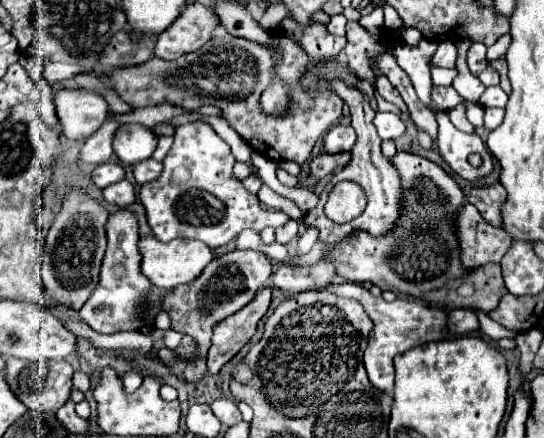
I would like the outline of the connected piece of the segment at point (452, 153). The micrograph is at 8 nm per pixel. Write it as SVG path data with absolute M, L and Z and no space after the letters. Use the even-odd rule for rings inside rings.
M436 111L438 117L438 151L444 161L464 179L476 181L492 171L492 155L486 143L476 133L462 133L458 131L446 113ZM478 153L482 157L480 167L472 167L468 163L468 155Z

